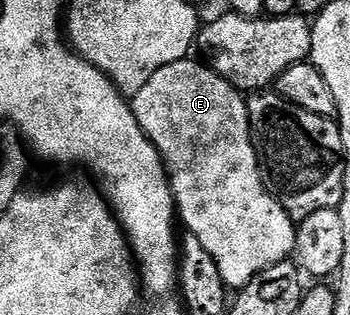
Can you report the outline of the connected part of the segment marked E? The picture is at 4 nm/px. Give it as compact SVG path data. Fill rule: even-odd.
M188 57L181 61L173 61L173 65L165 65L165 69L157 69L157 73L153 73L153 77L149 77L149 81L141 88L141 93L133 96L130 104L139 128L147 135L147 140L155 146L159 158L163 160L163 166L167 168L167 180L171 182L175 210L182 226L184 223L189 234L197 237L197 241L201 241L201 245L205 245L209 257L213 257L213 261L217 263L217 269L221 271L221 277L228 289L241 289L245 285L249 285L249 281L257 273L273 266L274 263L282 263L288 257L295 255L297 223L275 198L267 194L267 190L263 187L263 179L259 175L259 157L255 153L255 146L251 144L251 129L247 120L247 99L244 92L238 91L232 83L225 81L223 77L211 70L206 62L195 57Z

